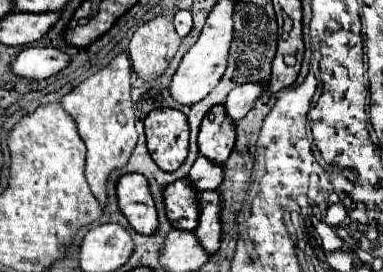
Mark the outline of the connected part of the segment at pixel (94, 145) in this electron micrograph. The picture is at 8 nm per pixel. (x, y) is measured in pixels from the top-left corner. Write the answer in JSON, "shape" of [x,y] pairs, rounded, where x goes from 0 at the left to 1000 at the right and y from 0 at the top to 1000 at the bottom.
{"shape":[[[308,195],[277,246],[235,276],[204,320],[162,357],[167,401],[198,438],[204,489],[225,526],[225,658],[245,724],[272,761],[277,746],[277,658],[292,621],[324,614],[350,555],[360,489],[350,474],[350,393],[339,357],[345,239],[329,195]]]}

